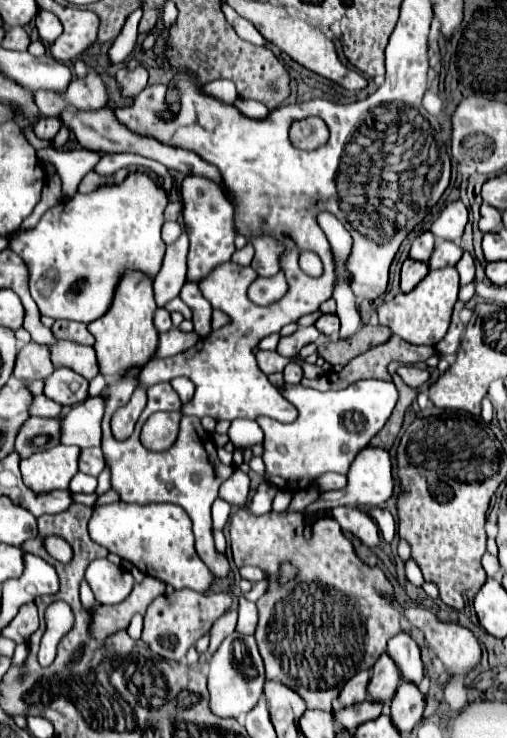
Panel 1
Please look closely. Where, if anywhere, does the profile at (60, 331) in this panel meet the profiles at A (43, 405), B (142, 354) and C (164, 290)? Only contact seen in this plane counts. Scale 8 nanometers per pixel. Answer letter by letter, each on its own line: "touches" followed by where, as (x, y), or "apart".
A: apart
B: touches (90, 334)
C: apart

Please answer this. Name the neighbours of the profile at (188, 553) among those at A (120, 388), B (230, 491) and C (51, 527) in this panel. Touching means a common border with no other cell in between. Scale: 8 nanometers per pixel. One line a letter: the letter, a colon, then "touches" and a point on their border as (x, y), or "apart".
A: touches (190, 520)
B: apart
C: touches (90, 535)

